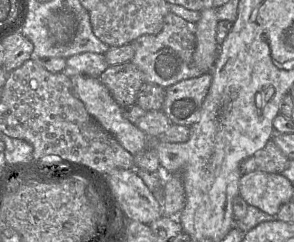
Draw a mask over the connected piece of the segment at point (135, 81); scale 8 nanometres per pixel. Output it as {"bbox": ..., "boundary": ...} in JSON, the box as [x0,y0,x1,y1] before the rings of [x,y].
{"bbox":[98,61,145,108],"boundary":[[[131,61],[108,66],[98,79],[122,108],[136,104],[138,91],[145,82],[142,72]]]}

